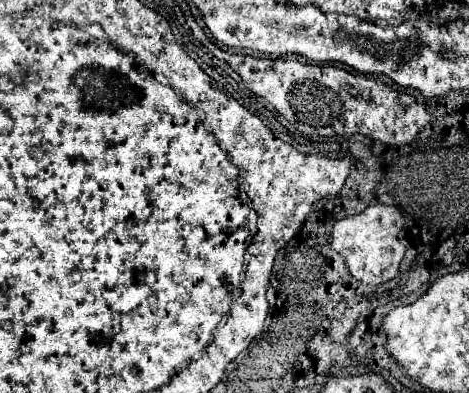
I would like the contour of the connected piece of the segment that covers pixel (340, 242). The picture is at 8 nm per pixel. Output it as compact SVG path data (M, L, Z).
M369 205L363 213L345 217L333 227L333 249L337 249L351 271L351 275L363 283L379 285L393 279L399 273L399 263L405 255L405 247L397 239L405 219L393 205Z

